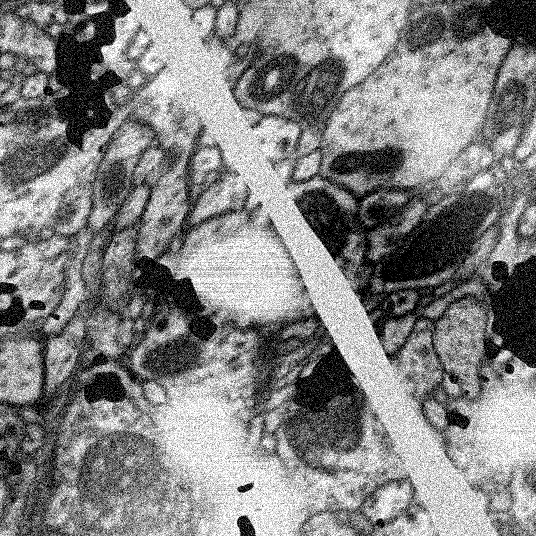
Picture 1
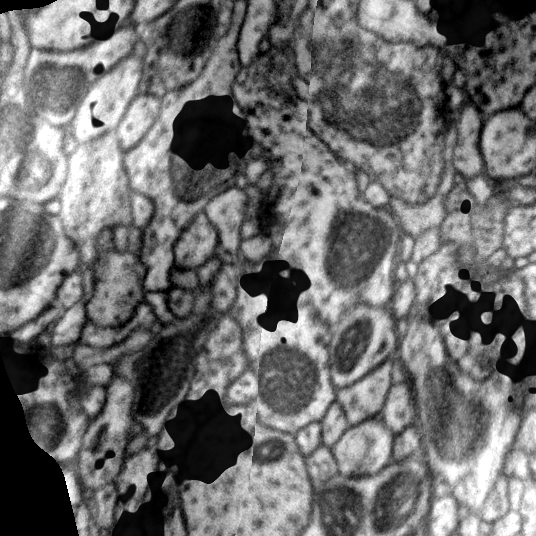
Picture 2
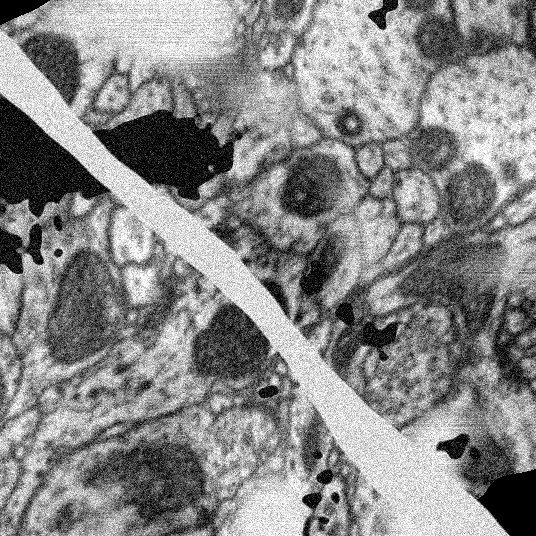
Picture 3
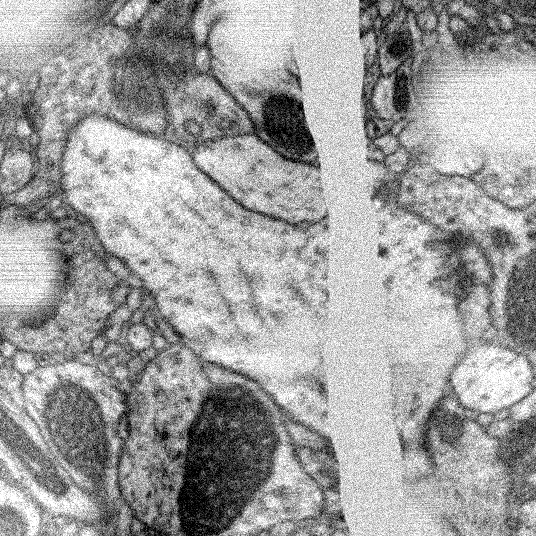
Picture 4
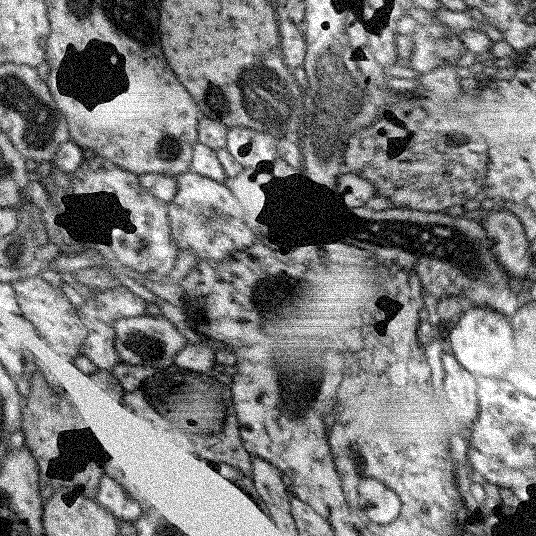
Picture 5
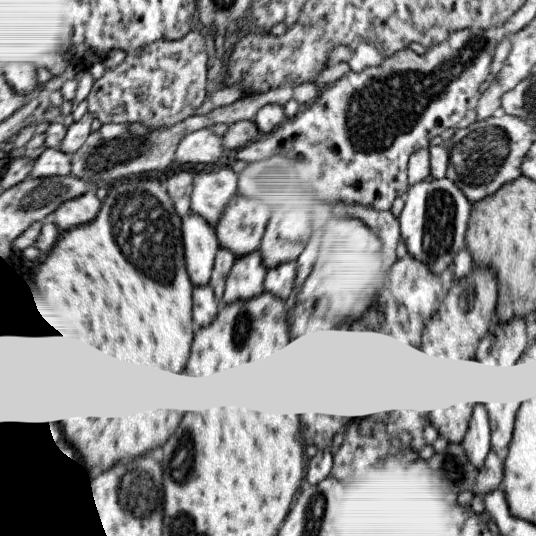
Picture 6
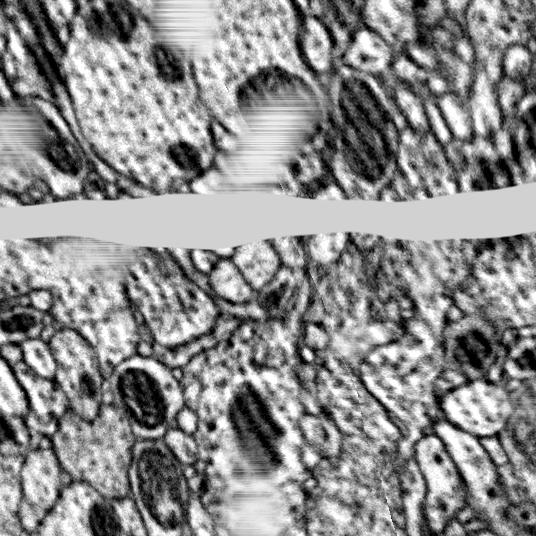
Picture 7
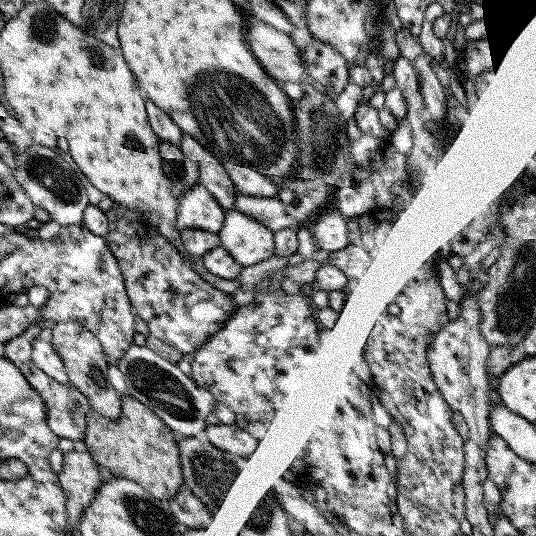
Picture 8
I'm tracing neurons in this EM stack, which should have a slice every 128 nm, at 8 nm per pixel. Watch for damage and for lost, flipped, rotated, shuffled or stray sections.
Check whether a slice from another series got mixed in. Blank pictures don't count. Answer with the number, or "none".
4

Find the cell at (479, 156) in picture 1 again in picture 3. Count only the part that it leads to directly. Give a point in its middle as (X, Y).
(278, 53)

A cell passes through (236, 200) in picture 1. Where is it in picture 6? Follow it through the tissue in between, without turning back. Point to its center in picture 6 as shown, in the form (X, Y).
(242, 226)

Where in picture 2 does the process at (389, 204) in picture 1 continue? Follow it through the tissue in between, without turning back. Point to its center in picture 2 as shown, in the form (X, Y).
(249, 385)

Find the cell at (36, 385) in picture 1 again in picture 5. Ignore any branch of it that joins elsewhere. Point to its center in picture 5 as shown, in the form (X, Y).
(482, 344)

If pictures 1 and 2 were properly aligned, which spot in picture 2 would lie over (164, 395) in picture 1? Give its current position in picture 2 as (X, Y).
(363, 197)

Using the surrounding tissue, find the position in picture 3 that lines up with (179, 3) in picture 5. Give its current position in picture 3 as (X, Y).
(493, 85)

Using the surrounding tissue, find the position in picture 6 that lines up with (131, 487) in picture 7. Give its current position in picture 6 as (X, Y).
(508, 170)

